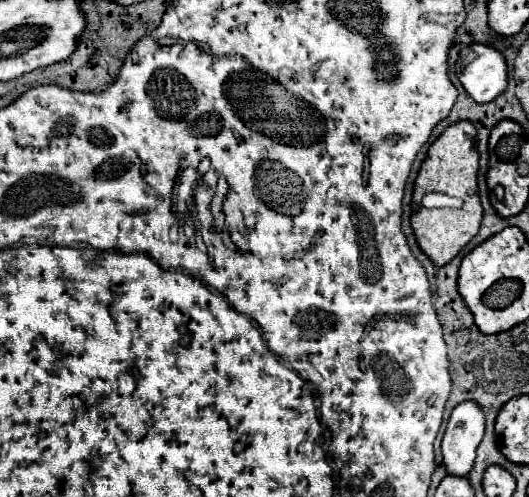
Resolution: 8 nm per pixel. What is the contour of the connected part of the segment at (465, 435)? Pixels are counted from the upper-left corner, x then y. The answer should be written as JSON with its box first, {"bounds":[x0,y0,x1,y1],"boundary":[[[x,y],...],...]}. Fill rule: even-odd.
{"bounds":[442,402,484,476],"boundary":[[[476,402],[458,404],[452,410],[442,440],[442,458],[446,472],[450,476],[468,476],[482,436],[484,436],[482,408]]]}

